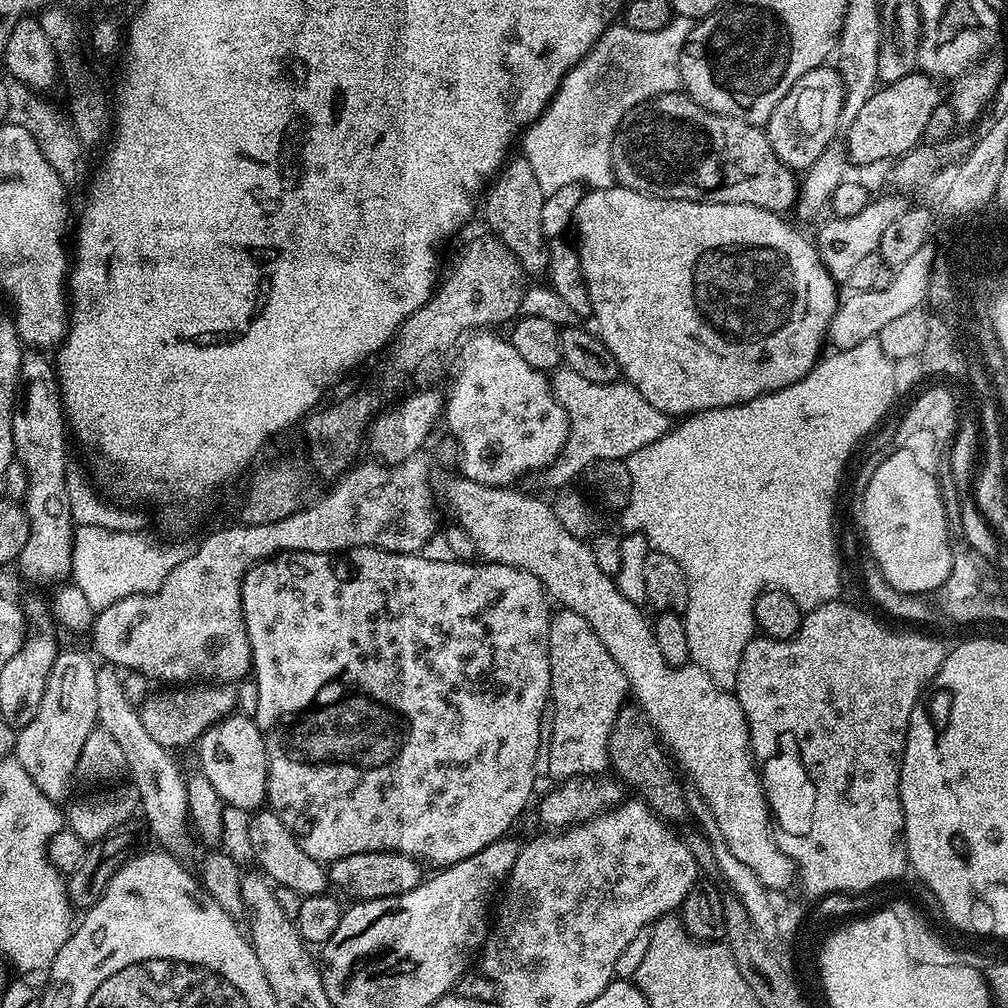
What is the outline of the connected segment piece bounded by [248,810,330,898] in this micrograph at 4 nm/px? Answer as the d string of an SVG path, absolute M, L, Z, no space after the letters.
M256 810L251 813L252 821L248 824L248 844L256 855L259 871L263 872L273 885L294 890L300 897L313 896L325 891L330 881L325 865L310 858L302 846L298 846L296 835L281 822L271 810Z

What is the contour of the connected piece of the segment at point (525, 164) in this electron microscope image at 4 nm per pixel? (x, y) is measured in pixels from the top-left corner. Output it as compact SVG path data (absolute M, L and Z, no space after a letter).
M523 156L509 159L497 176L489 183L482 200L482 212L490 226L489 231L499 237L510 249L525 273L543 275L549 264L549 239L542 230L542 206L545 193L538 183L527 159Z

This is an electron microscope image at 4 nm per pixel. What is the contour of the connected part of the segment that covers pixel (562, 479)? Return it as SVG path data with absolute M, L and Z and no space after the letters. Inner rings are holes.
M565 366L551 373L550 383L554 398L568 415L568 441L564 443L559 458L542 472L542 477L552 490L571 485L575 476L577 479L585 468L599 460L627 461L634 450L642 450L642 446L658 442L658 438L662 438L669 430L669 416L650 406L650 402L642 398L633 384L615 382L599 385Z

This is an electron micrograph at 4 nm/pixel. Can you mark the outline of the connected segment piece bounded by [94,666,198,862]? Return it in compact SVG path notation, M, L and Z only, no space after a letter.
M97 667L94 683L98 693L96 718L99 727L113 735L114 742L118 742L118 747L122 749L122 758L126 758L127 775L129 777L132 775L130 780L140 795L142 816L144 812L153 838L160 843L157 845L171 854L174 859L188 862L188 859L195 854L198 844L190 831L185 773L180 773L180 768L172 757L175 755L146 734L146 729L142 726L140 709L130 702L130 698L126 698L121 673L115 667Z

